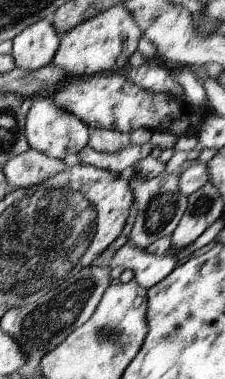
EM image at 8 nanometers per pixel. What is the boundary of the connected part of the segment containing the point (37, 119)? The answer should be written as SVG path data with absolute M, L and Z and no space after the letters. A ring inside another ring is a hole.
M38 96L25 115L25 134L30 148L46 156L64 160L68 154L79 154L80 150L88 145L91 128L75 114L56 106L53 96Z

